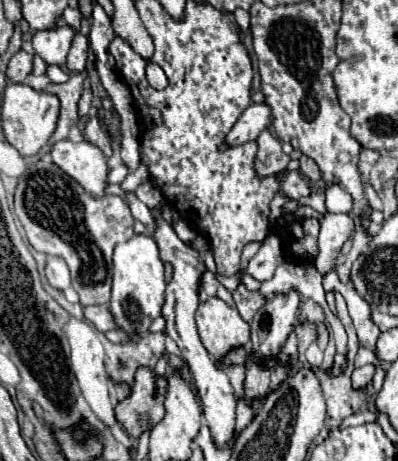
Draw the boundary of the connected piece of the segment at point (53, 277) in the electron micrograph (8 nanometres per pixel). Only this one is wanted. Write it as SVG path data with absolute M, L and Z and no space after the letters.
M48 257L48 261L46 261L46 279L54 289L64 291L66 287L70 287L68 265L60 257Z

